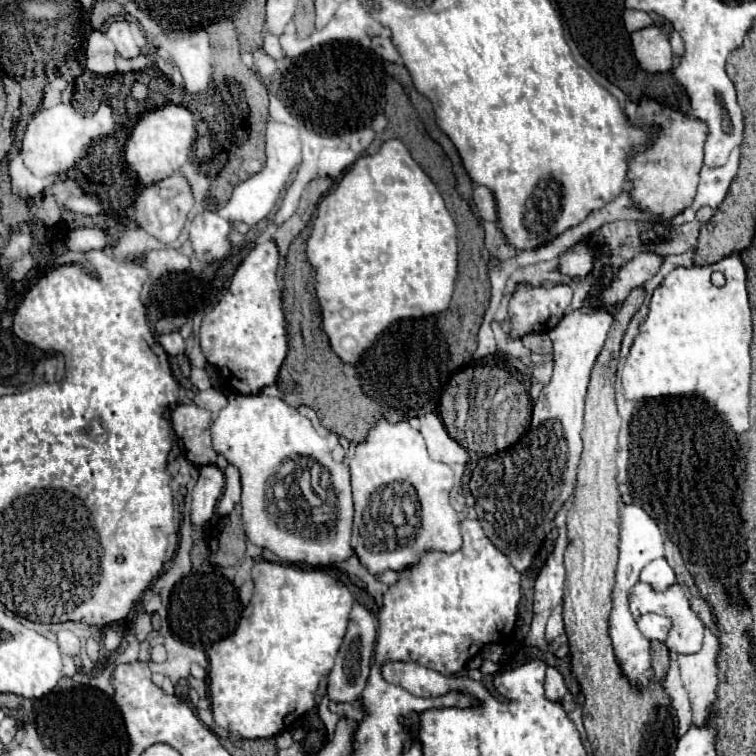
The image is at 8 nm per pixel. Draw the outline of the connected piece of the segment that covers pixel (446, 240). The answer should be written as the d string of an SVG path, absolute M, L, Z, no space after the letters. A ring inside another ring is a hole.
M399 139L385 141L375 155L359 157L355 165L337 183L337 187L319 201L317 219L307 243L333 243L341 247L341 249L337 247L335 255L307 255L307 259L315 269L315 289L323 315L323 333L327 335L333 353L345 365L355 365L363 357L363 353L377 341L377 337L381 337L385 329L395 321L437 315L449 307L457 273L455 221L449 215L443 197L439 195L429 175L419 167L419 163L411 157L409 149ZM353 221L355 223L375 221L375 229L365 229L375 231L375 237L369 239L369 245L373 243L375 247L373 251L367 245L359 247L357 235L355 237L343 235L345 229L353 231L353 227L359 227Z

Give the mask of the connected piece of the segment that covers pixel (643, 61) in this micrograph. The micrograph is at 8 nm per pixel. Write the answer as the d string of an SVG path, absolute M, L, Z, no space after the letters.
M651 25L631 33L631 45L639 65L647 73L667 73L673 65L673 53L665 33Z

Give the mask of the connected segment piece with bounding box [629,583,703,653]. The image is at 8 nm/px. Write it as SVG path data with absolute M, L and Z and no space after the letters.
M637 583L635 589L631 589L631 593L629 593L629 607L631 607L631 613L633 613L635 619L637 619L637 615L643 615L646 612L659 613L659 615L665 615L665 617L671 619L673 627L671 627L669 637L665 641L665 645L671 651L675 651L675 653L695 653L695 651L701 649L701 643L703 643L703 623L691 611L689 599L685 597L683 589L677 583L667 587L665 591L655 591L649 583Z

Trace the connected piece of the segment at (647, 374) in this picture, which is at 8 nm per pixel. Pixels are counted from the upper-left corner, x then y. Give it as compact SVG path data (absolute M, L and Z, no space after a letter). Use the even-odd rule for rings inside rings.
M737 253L711 265L675 267L663 277L659 287L653 291L649 313L639 325L639 333L633 339L625 367L621 371L623 391L629 401L657 399L657 397L699 397L709 409L717 411L725 423L743 433L749 429L749 377L751 377L751 309L745 289L745 269ZM721 271L727 279L723 287L711 283L711 273Z

